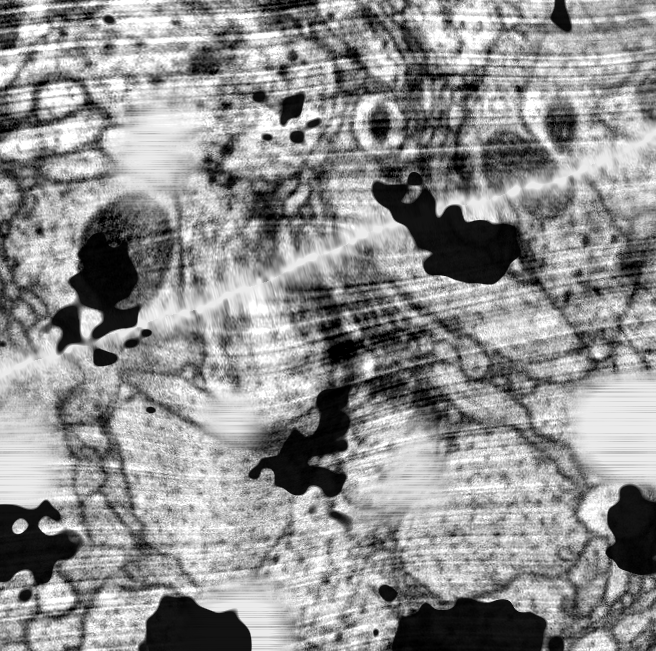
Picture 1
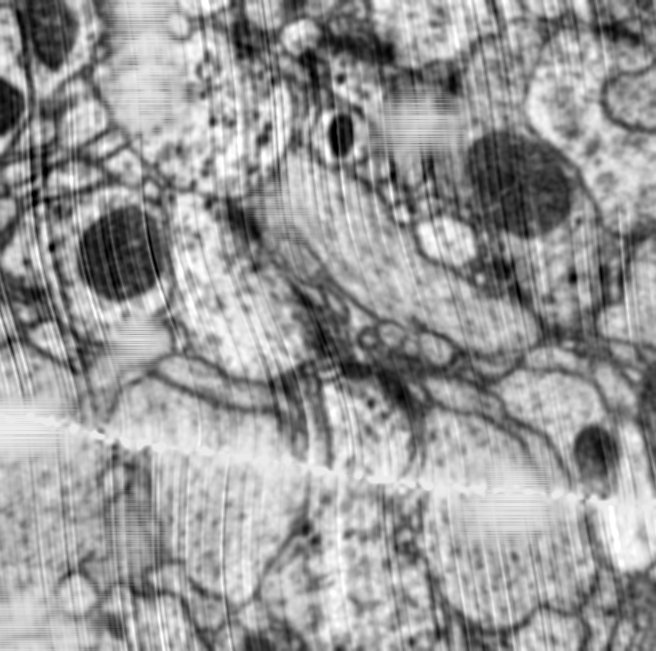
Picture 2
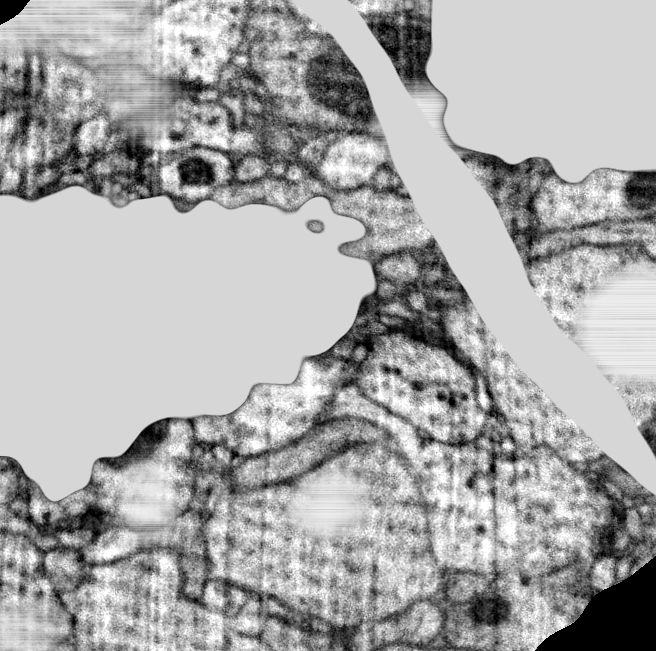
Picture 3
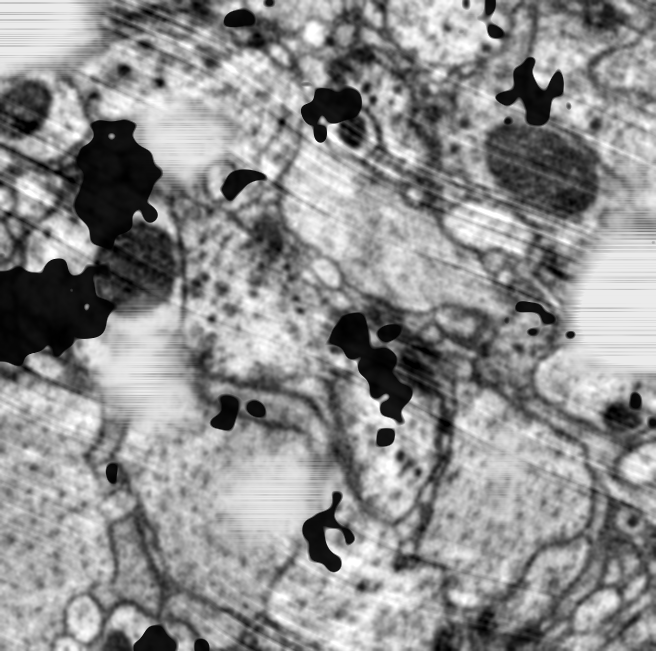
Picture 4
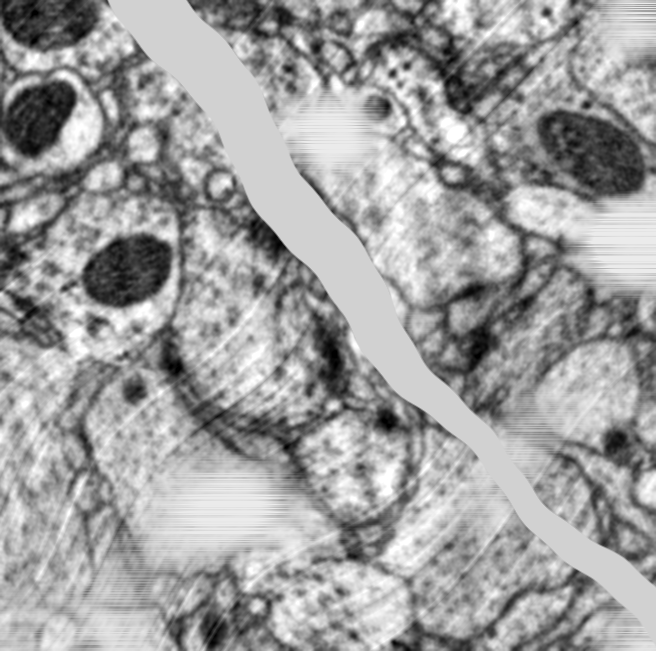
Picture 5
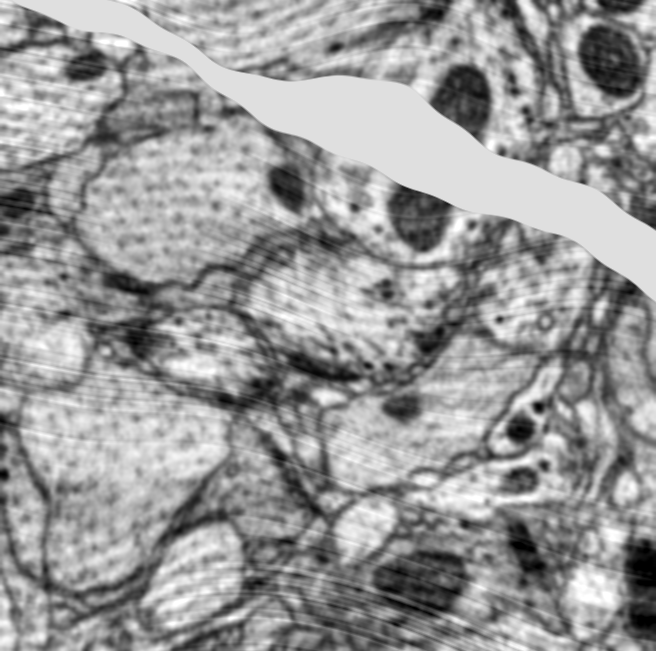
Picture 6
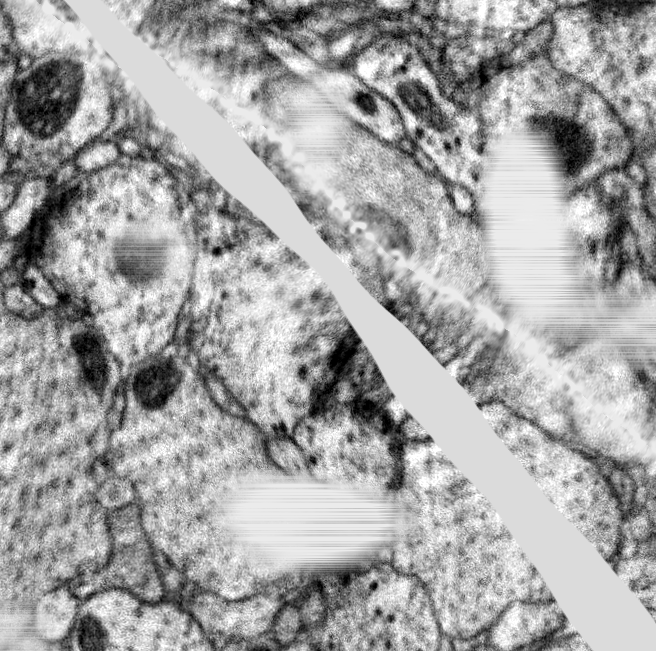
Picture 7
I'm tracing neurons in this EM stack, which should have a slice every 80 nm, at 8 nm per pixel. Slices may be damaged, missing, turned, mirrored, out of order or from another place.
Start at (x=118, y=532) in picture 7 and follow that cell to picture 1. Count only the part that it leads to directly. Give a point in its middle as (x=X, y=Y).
(x=112, y=544)

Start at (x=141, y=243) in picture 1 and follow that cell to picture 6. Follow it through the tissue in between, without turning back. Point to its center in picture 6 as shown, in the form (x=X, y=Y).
(x=472, y=93)

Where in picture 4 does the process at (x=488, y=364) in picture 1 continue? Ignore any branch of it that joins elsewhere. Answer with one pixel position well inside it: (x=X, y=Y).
(x=454, y=321)

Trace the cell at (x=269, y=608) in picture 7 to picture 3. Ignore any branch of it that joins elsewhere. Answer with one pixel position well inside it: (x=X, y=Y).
(x=420, y=624)

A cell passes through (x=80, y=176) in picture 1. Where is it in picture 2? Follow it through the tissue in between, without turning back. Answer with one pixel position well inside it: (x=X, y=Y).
(x=72, y=176)

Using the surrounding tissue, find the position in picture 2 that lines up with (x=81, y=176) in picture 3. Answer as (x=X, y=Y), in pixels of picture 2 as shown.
(x=273, y=61)

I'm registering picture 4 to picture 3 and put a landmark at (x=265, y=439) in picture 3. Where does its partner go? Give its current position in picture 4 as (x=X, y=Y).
(x=224, y=366)

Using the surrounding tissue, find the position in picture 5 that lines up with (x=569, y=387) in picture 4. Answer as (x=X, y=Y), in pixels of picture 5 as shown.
(x=565, y=403)

